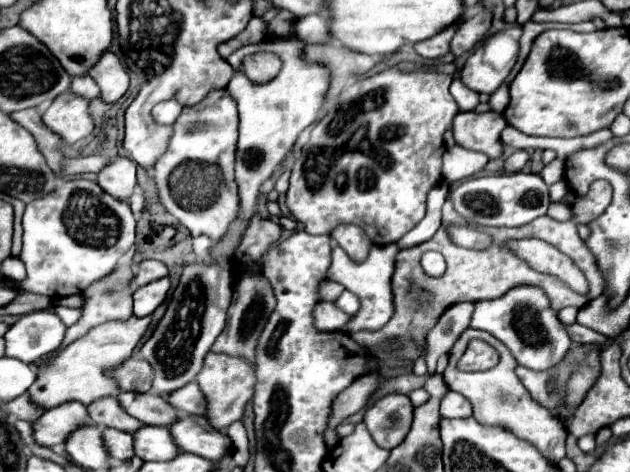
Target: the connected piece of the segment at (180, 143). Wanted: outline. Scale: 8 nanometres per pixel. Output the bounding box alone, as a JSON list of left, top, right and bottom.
[154,88,238,240]

